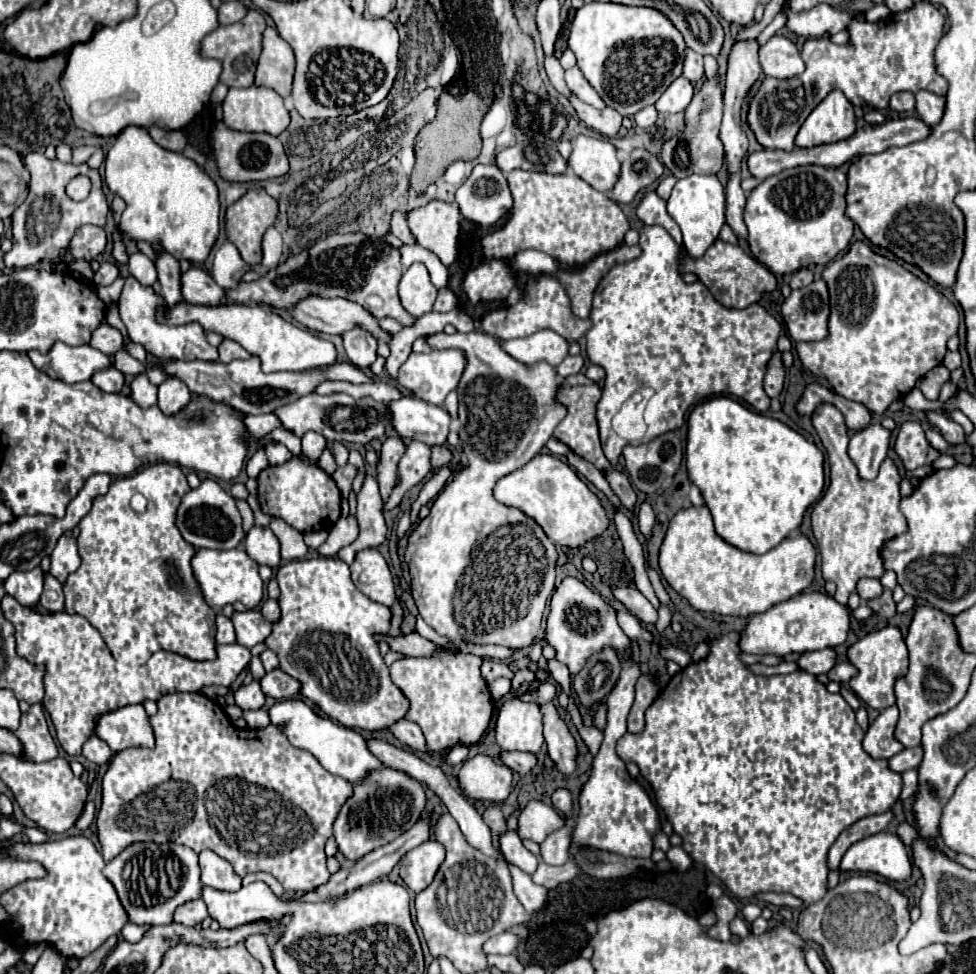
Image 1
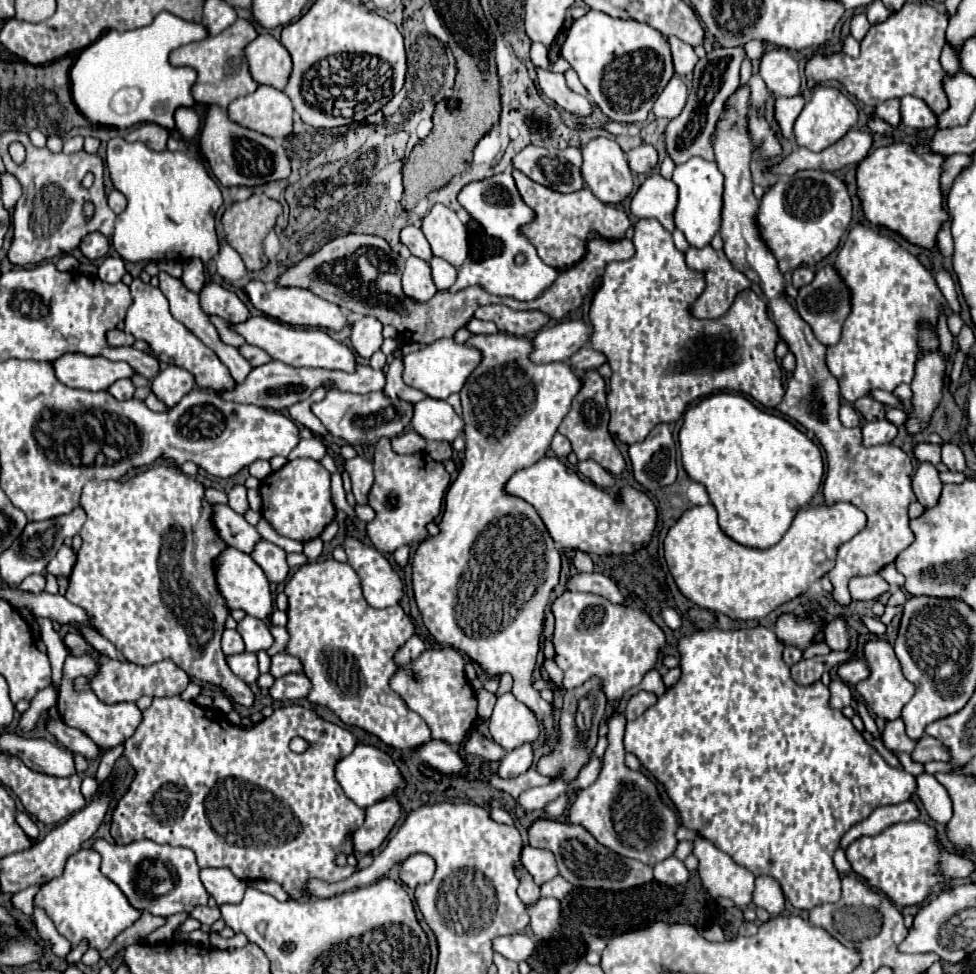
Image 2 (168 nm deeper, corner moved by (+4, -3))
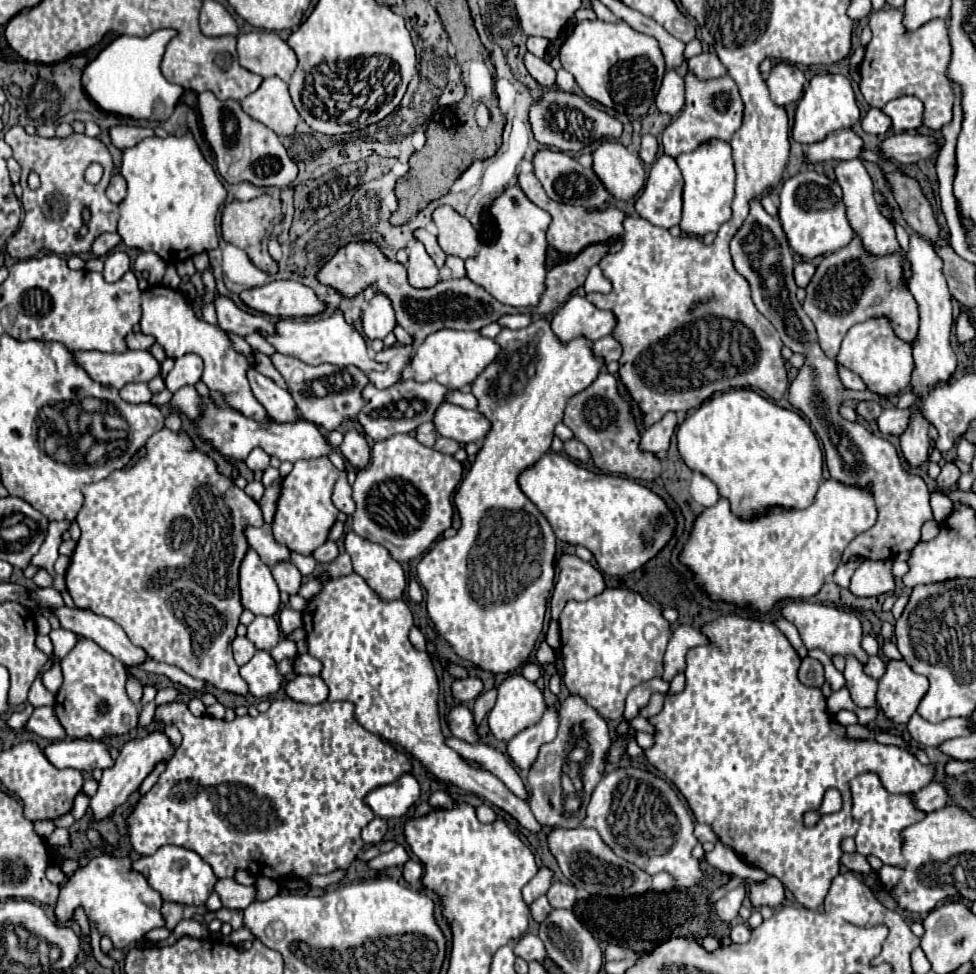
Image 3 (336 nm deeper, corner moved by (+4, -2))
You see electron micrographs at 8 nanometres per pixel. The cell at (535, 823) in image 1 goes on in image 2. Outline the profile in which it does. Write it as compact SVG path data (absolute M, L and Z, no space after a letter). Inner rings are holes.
M536 820L528 830L530 846L552 850L558 862L560 876L564 876L576 888L604 888L604 890L626 890L652 882L652 868L638 860L620 856L610 848L598 844L584 826L564 824L558 820Z

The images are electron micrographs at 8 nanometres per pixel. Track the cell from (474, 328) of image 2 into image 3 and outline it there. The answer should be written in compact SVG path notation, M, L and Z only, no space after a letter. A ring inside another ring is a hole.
M502 315L498 319L498 324L503 328L508 329L524 329L524 327L528 327L530 325L530 321L532 321L532 317L530 315Z

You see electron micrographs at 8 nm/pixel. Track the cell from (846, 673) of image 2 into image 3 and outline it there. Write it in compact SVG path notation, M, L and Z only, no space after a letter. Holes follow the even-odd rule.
M868 657L868 661L864 663L864 673L868 675L868 677L872 677L872 679L880 679L882 677L882 671L884 671L884 667L886 667L886 663L884 663L884 659L882 657Z

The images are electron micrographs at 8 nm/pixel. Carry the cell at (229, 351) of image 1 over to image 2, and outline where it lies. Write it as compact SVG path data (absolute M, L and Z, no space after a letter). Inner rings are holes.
M244 344L242 348L240 348L240 352L242 352L242 356L252 364L252 366L258 366L258 364L268 364L268 362L272 362L272 358L262 350L262 348L258 348L258 346L250 346L250 344Z

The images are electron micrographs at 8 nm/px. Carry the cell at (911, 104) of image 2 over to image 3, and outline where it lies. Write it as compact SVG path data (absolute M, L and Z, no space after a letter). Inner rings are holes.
M904 95L904 97L892 99L890 103L886 103L882 107L882 111L886 111L886 115L890 115L892 127L898 133L914 131L914 129L922 127L924 105L922 105L920 99L916 99L912 95Z

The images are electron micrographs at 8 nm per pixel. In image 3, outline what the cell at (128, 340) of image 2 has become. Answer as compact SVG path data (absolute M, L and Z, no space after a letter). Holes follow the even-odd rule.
M128 333L126 343L128 343L128 349L148 349L156 341L154 341L154 337L144 335L144 333Z

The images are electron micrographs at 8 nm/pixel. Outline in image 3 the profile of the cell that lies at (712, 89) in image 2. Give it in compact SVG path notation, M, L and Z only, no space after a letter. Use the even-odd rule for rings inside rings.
M714 51L700 53L692 59L688 59L688 67L700 81L708 81L708 79L716 79L716 77L726 75L726 67L722 65L722 61L718 59L718 55Z

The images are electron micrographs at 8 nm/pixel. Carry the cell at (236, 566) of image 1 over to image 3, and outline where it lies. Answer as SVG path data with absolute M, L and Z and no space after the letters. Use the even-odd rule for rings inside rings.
M246 551L240 563L240 597L242 607L254 615L276 615L280 611L280 591L268 565L254 551Z

